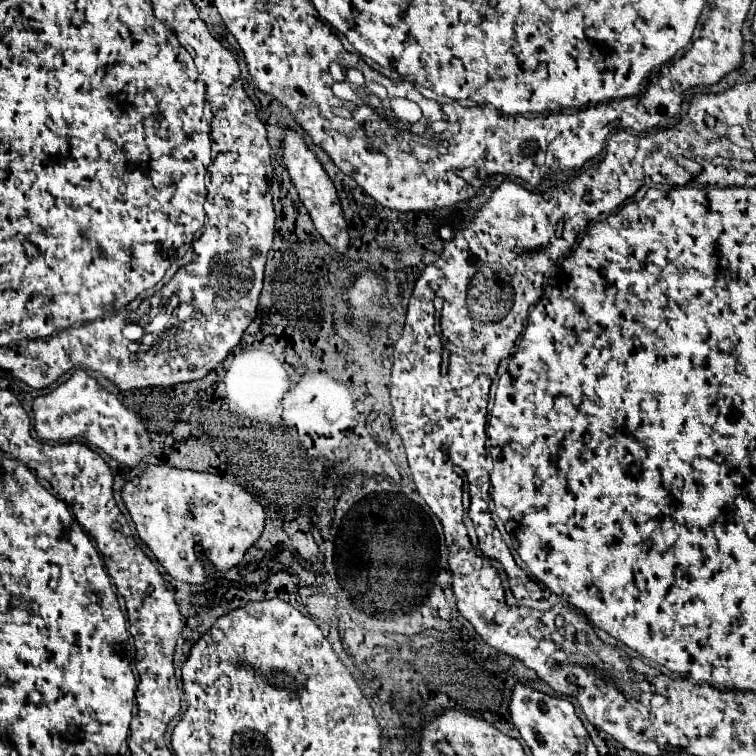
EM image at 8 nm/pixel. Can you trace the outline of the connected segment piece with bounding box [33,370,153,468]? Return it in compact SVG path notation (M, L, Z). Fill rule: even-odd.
M77 370L67 382L57 386L51 394L35 398L33 414L35 434L41 440L67 442L73 438L85 438L89 444L97 446L107 456L129 468L137 468L153 452L149 434L141 418L133 410L129 410L115 394L99 386L97 380L89 376L85 370ZM43 404L57 408L49 408L43 412Z

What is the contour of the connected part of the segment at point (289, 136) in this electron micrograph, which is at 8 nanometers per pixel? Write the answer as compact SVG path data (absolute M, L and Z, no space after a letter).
M291 128L285 130L285 140L283 140L283 162L291 174L291 180L299 192L301 202L305 204L305 208L309 210L309 216L317 228L317 232L323 236L323 240L341 256L345 256L347 248L349 248L349 226L345 222L339 198L337 198L337 190L333 186L333 182L329 180L329 176L325 174L323 166L319 164L319 160L315 158L315 154L305 146L301 134L293 132Z

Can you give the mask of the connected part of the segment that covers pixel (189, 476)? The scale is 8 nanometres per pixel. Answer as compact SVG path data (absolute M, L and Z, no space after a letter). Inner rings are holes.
M151 466L143 480L135 478L125 484L123 500L137 526L139 538L151 548L165 572L175 580L189 584L205 584L207 574L223 576L229 568L239 566L245 552L255 544L265 526L265 512L253 494L249 494L243 486L227 482L221 476L209 472Z

